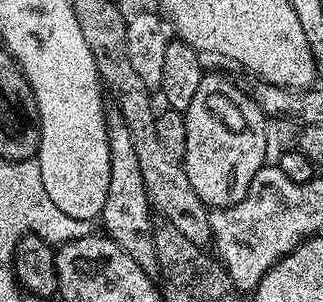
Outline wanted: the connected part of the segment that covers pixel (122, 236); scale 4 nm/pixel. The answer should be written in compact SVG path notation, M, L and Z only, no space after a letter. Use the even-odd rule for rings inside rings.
M113 109L106 114L105 124L111 153L111 181L107 185L107 201L101 210L99 223L105 226L102 227L104 234L113 239L115 245L119 245L119 249L123 249L127 257L131 257L131 261L138 263L145 275L153 277L158 274L157 254L153 240L155 215L151 210L149 194L143 185L143 173L139 171L139 157L135 155L135 141L131 141L131 129L127 129L118 110Z

